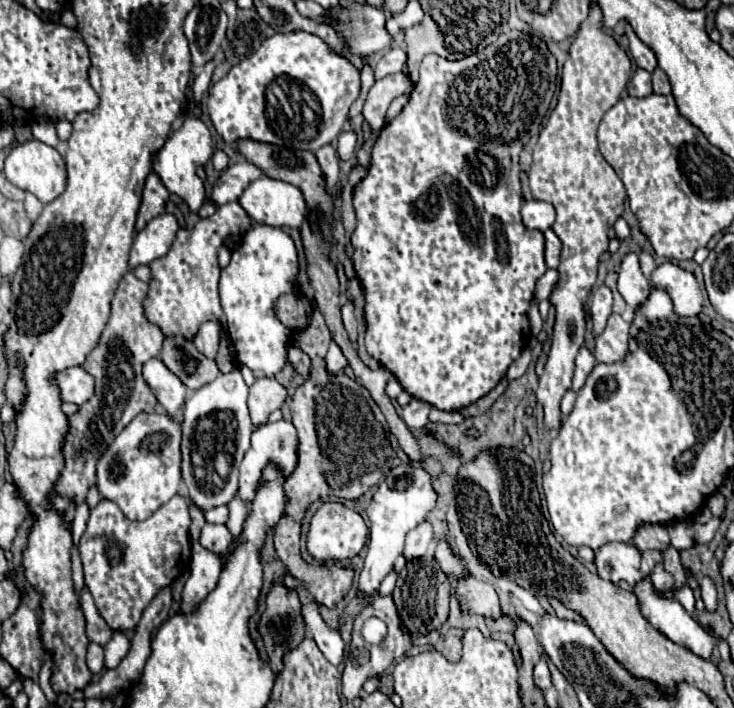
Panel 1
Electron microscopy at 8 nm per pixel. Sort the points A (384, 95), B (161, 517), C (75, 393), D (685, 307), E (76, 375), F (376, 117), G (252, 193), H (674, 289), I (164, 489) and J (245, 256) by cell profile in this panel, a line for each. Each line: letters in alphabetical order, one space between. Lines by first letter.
A F
B
C E
D H
G
I
J

